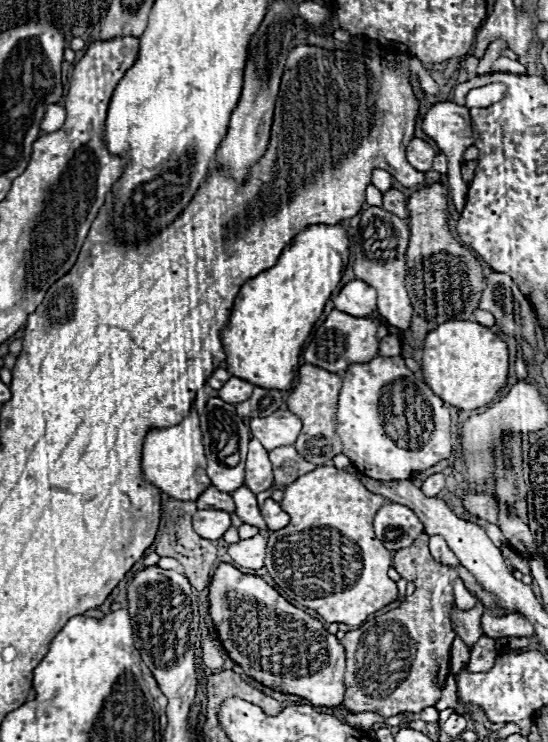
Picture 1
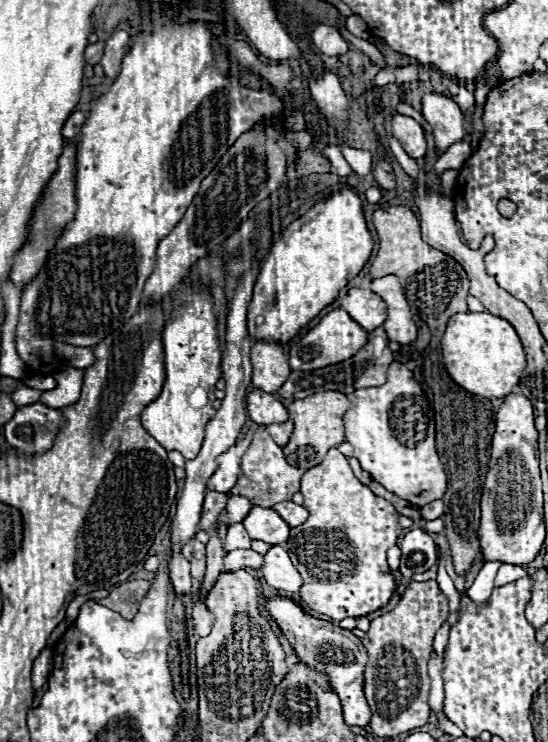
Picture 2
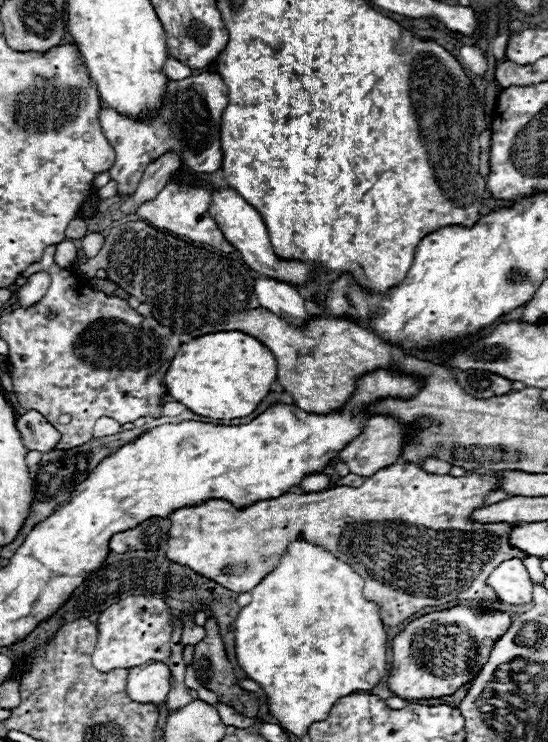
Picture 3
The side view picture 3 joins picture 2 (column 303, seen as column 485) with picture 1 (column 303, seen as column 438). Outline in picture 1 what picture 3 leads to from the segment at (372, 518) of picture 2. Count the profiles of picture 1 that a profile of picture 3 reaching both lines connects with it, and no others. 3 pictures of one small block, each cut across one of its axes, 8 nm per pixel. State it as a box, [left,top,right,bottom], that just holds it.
[266,466,398,626]

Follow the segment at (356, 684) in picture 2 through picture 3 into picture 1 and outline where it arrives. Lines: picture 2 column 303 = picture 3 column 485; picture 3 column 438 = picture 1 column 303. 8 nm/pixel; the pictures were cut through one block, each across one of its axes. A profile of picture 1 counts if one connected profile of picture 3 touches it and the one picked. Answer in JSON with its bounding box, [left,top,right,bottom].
[210,564,346,708]

